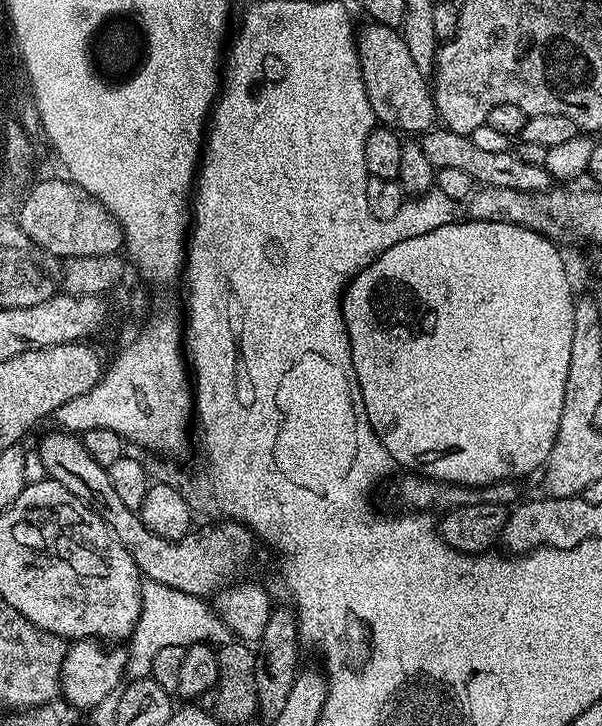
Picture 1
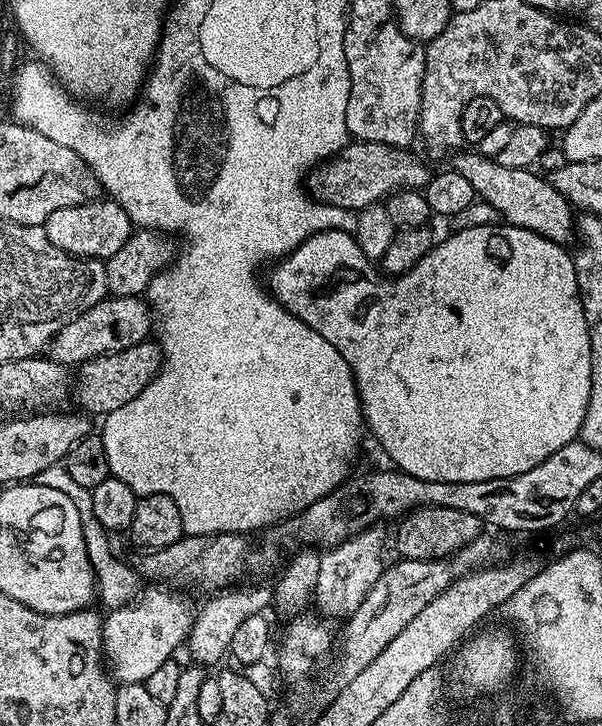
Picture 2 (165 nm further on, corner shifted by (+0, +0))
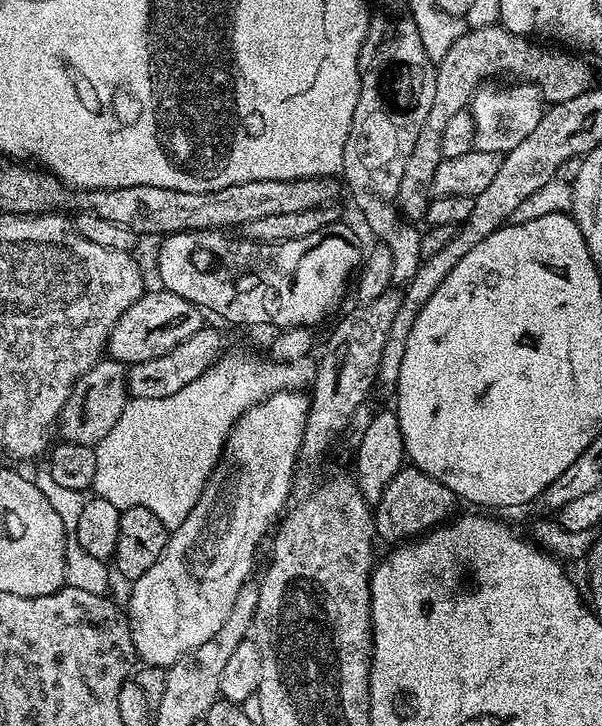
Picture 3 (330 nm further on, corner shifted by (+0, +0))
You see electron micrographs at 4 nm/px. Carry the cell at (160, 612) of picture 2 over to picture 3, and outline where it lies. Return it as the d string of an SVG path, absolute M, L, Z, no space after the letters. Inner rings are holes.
M296 391L275 392L240 416L224 443L219 464L210 474L198 502L194 502L194 510L186 514L182 526L171 529L158 562L154 562L142 578L131 581L132 593L128 596L126 615L136 655L145 665L167 670L178 658L214 638L230 610L234 610L238 590L249 583L256 547L263 542L264 535L266 540L270 529L281 519L292 494L292 478L296 474L296 458L300 455L302 434L306 430L309 402L305 393L303 396Z

